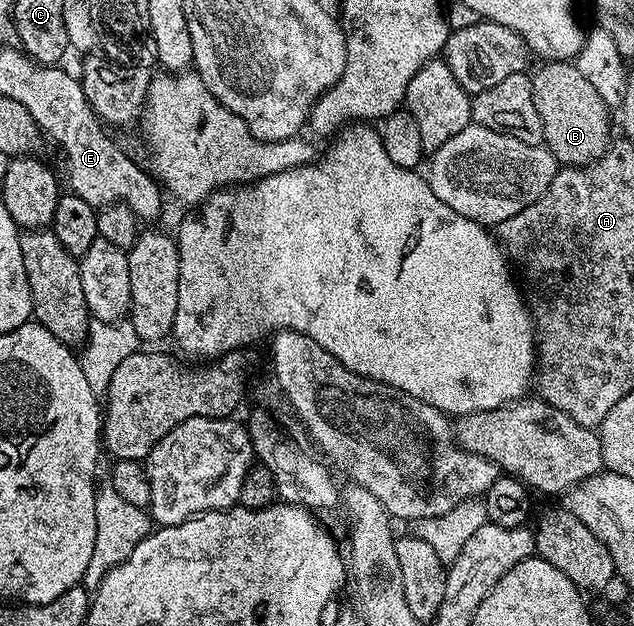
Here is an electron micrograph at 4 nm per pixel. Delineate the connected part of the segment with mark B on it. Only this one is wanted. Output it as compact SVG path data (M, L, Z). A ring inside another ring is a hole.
M545 61L540 65L542 67L536 74L532 74L531 81L534 106L543 121L545 146L562 166L585 166L586 163L592 163L604 153L612 140L610 108L601 99L593 84L581 74L580 66L576 62Z

